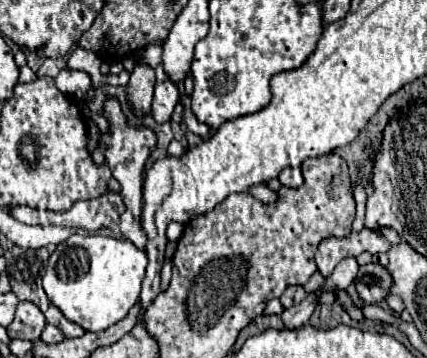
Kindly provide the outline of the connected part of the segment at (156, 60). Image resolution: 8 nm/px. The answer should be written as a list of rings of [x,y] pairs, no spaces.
[[[155,43],[153,47],[145,47],[143,61],[149,63],[151,67],[157,67],[161,63],[161,55],[163,55],[163,47],[161,47],[161,43]]]

